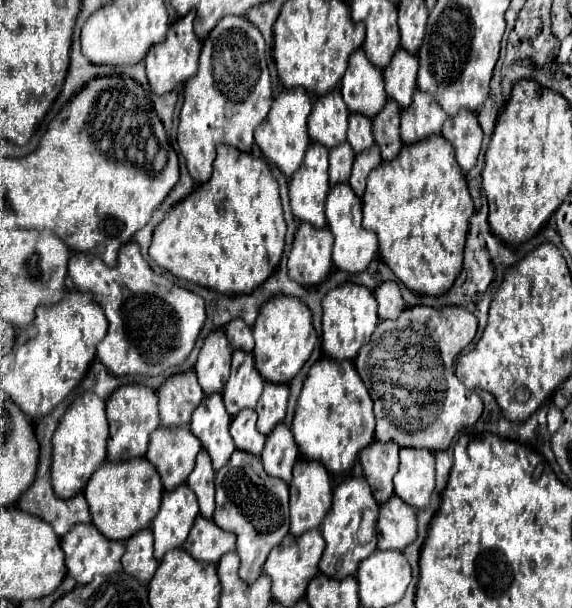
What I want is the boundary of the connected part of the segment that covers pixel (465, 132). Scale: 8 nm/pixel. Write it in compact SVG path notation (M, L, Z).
M461 110L455 116L447 118L441 136L453 144L461 170L469 172L477 162L483 142L483 130L477 122L477 114L471 110Z

